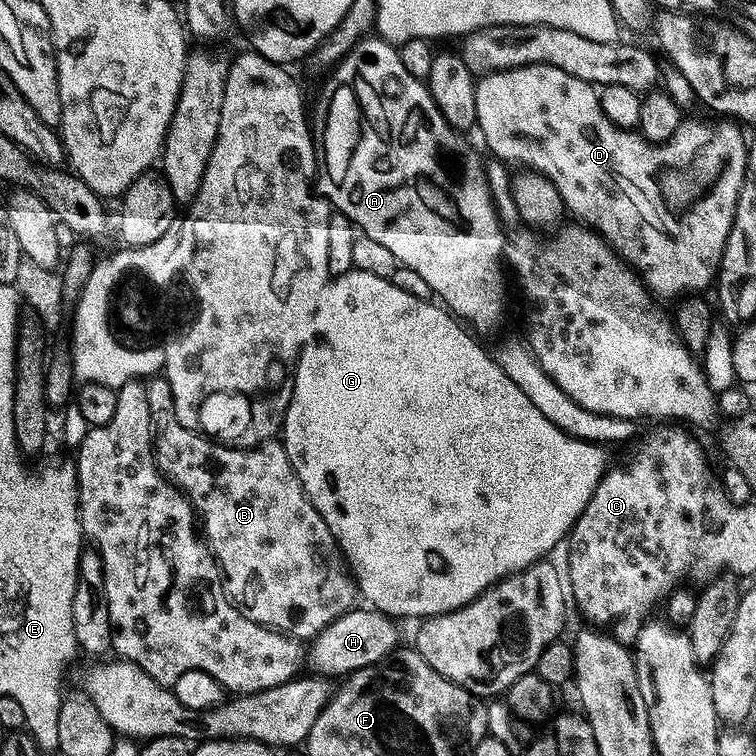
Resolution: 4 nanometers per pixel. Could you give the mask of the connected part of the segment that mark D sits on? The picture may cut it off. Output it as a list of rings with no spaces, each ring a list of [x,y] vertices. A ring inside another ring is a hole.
[[[530,64],[481,75],[476,82],[476,105],[476,128],[484,135],[489,150],[508,164],[520,163],[525,169],[540,172],[553,180],[564,200],[565,209],[571,215],[573,212],[577,221],[591,226],[605,238],[625,236],[629,244],[619,245],[618,251],[640,273],[653,296],[680,298],[685,294],[699,293],[704,290],[700,288],[706,287],[711,280],[713,283],[720,267],[724,243],[728,241],[732,229],[736,199],[740,196],[740,187],[744,185],[744,175],[739,170],[735,168],[724,179],[724,184],[712,189],[712,196],[706,198],[706,202],[696,204],[696,208],[688,208],[688,212],[680,216],[680,224],[688,224],[688,228],[676,228],[676,232],[670,232],[662,222],[640,224],[642,197],[637,177],[645,176],[642,165],[644,156],[648,156],[648,141],[643,136],[608,121],[593,85],[549,64]]]

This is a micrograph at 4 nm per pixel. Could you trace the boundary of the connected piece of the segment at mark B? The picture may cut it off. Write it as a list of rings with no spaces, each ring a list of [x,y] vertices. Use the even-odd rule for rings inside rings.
[[[165,391],[163,396],[164,402],[168,403],[166,410],[151,407],[157,464],[181,491],[189,494],[205,535],[212,536],[212,555],[220,566],[231,599],[239,602],[256,624],[265,624],[301,642],[311,641],[323,628],[330,626],[330,622],[357,607],[356,578],[330,526],[304,492],[283,443],[271,440],[250,449],[218,443],[182,426],[178,421],[177,407],[171,404],[173,395]]]

